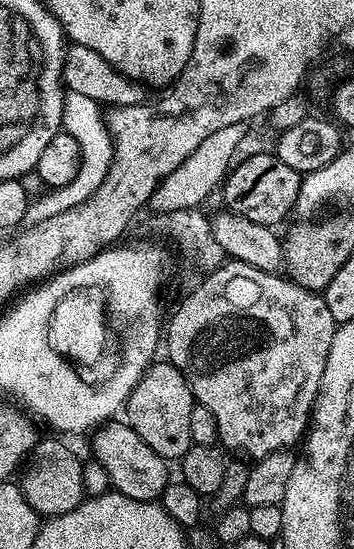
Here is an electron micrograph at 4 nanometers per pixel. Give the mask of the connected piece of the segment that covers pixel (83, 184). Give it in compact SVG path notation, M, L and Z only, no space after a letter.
M66 90L63 100L61 130L75 136L75 140L79 140L81 167L75 180L71 180L71 184L52 189L49 192L49 198L37 199L36 197L30 201L24 221L25 226L43 224L43 220L51 220L51 216L59 216L59 212L67 212L67 208L75 208L75 204L83 204L83 200L87 200L87 196L91 196L91 192L95 192L95 188L99 188L99 184L103 184L103 176L107 176L107 168L111 168L113 141L108 128L105 127L101 103L91 100L91 96L82 96L80 92Z

